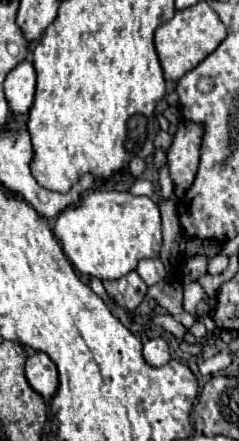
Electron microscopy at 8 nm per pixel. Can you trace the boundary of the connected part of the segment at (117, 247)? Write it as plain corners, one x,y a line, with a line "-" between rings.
92,192
56,218
54,236
82,274
100,280
122,278
136,270
140,260
160,256
162,226
158,204
148,196
134,196
130,192

